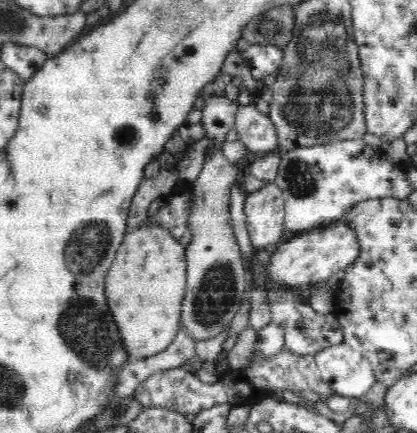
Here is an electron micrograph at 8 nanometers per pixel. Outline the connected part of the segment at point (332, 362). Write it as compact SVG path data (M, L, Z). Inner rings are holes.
M348 344L329 347L315 362L324 382L344 399L363 399L379 383L371 362Z

